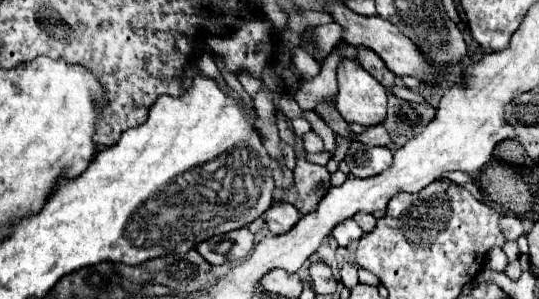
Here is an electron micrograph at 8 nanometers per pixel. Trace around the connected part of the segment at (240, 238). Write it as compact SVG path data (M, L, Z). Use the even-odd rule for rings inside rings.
M248 227L216 235L204 243L200 243L196 249L198 253L212 265L224 265L244 259L254 247L254 233L250 233Z

